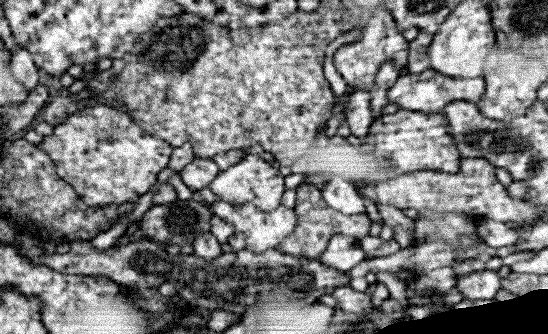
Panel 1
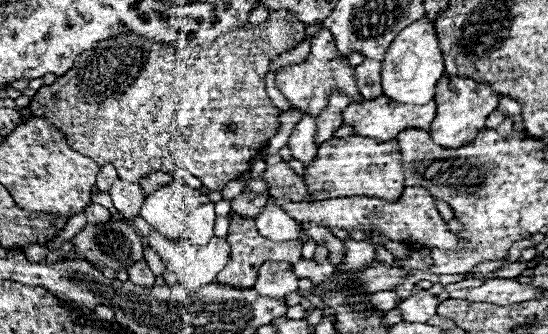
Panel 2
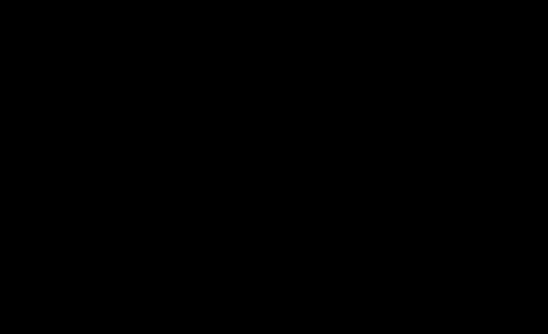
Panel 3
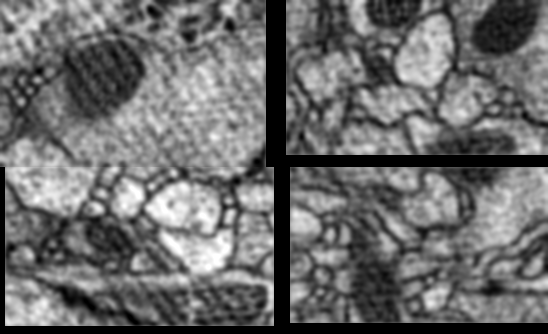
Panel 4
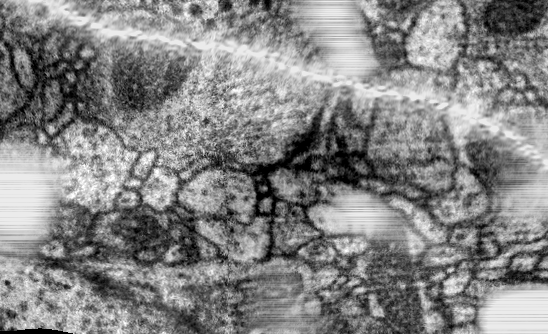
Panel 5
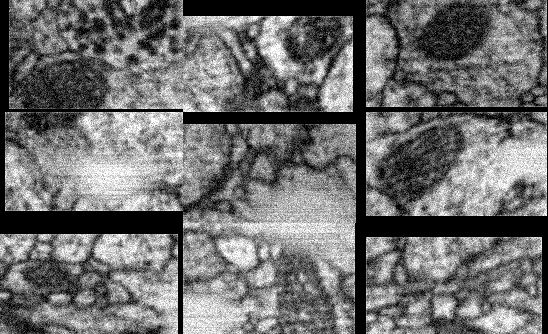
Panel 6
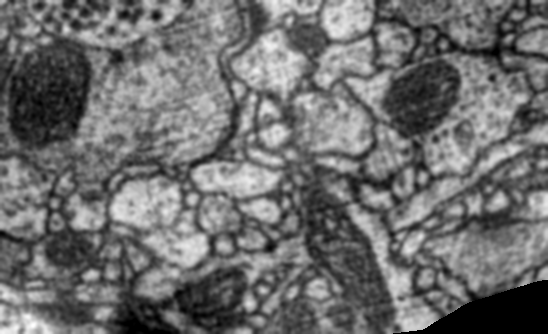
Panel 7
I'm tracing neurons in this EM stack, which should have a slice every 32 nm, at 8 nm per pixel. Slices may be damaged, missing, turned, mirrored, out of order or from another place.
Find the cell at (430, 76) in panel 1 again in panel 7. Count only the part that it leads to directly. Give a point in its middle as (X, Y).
(334, 62)

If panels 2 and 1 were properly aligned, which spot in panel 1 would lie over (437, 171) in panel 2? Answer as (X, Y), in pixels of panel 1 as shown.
(493, 142)

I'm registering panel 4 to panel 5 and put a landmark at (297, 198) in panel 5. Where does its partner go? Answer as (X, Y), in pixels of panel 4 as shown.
(261, 208)

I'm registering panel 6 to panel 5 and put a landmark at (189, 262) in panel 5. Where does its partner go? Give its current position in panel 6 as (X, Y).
(102, 305)

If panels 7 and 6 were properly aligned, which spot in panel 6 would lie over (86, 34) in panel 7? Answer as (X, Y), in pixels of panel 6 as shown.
(107, 58)

